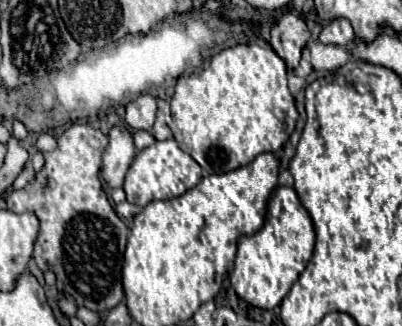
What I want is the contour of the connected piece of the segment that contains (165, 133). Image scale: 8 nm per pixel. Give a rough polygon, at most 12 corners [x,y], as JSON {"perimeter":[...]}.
{"perimeter":[[158,114],[152,134],[156,140],[168,140],[172,130],[164,120],[164,114]]}

